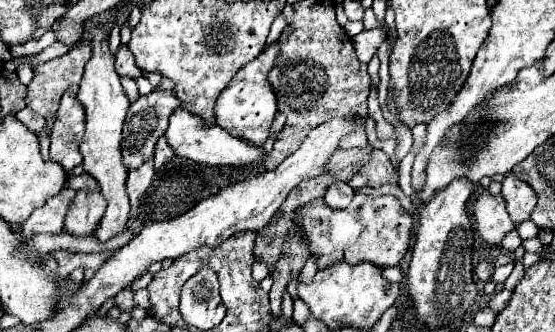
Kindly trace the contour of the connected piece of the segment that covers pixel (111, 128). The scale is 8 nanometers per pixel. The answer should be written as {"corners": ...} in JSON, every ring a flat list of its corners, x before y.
{"corners":[[91,28,89,30,93,56,85,66,83,80,79,84,79,94,77,94,77,100,85,108,85,116,87,116,85,136,79,146,81,156,83,156,83,168,87,174,91,174,97,180,97,184,101,186,101,194,107,194,107,210,93,232,93,236,99,242,107,242,109,238,123,232,127,226,127,220,129,220,129,198,127,198,127,190,125,190,127,168,123,164,123,152,121,152,121,128,125,122,129,100,127,100,125,90,119,82,119,76,113,68,115,56,109,52,107,36,109,36,109,28]]}

